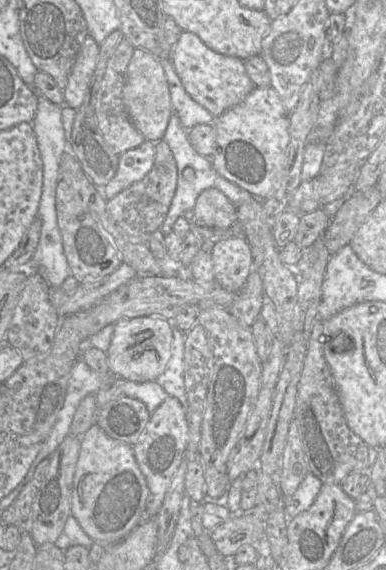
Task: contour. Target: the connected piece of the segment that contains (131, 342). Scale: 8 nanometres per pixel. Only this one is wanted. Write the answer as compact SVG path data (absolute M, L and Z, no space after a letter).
M155 316L120 319L114 324L112 339L106 352L109 372L128 381L155 381L166 369L172 355L172 342L172 320Z

